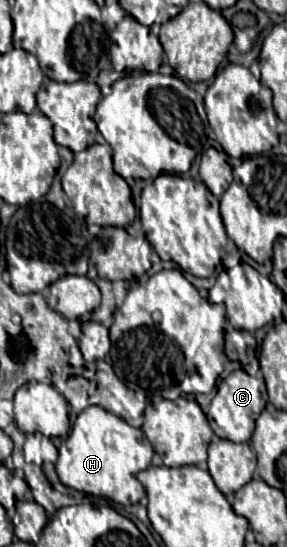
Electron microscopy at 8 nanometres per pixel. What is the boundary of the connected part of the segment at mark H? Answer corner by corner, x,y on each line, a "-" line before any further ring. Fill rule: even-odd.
89,406
77,416
69,438
61,444
55,468
59,480
67,488
129,506
137,504
145,496
145,488
137,480
137,472
151,464
154,453
139,428
129,426
123,418
107,412
101,406

